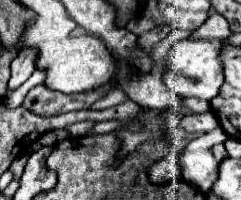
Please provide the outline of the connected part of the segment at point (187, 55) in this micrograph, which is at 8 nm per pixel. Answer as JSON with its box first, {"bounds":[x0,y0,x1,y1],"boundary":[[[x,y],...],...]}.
{"bounds":[163,38,223,100],"boundary":[[[213,38],[213,40],[179,40],[167,58],[167,72],[163,74],[163,80],[167,82],[167,86],[179,94],[181,98],[201,98],[201,100],[211,100],[213,96],[217,96],[221,84],[223,84],[223,64],[221,64],[221,48],[223,48],[223,40]]]}

